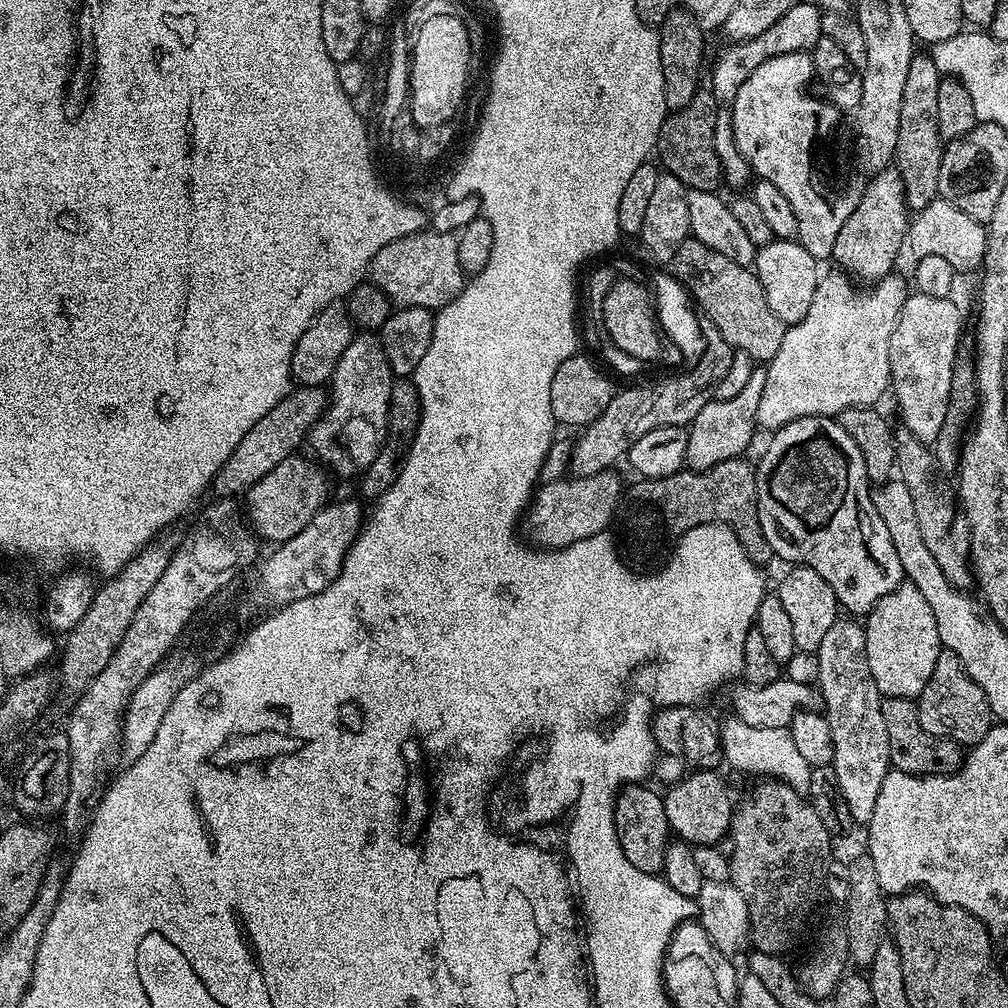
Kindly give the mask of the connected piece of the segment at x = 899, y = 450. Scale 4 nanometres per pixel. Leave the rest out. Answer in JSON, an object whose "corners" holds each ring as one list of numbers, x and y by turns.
{"corners":[[903,426,895,429,896,433,896,466,898,480,910,490,914,500,915,513,918,516,918,527,922,532,922,539,927,549,939,565,939,569,957,590,968,590,973,587,970,554,970,522,958,507,953,493,940,485,936,458,933,449,923,444,910,430]]}

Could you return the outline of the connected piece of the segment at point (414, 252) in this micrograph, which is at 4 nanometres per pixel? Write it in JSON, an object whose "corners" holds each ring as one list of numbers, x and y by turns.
{"corners":[[418,230,390,242,390,246,382,246,372,259,370,280,387,294,393,305,429,310,444,308,459,295,466,283,466,274,458,262,456,236,450,232]]}

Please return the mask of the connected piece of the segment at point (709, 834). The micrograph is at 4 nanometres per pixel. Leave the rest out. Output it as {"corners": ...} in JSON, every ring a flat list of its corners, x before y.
{"corners":[[692,770,689,773,685,780,678,781,669,792,663,793,668,827,679,839,690,845,719,845,720,839,723,836,725,839,732,827,734,799,732,800,731,794,728,793,719,771]]}

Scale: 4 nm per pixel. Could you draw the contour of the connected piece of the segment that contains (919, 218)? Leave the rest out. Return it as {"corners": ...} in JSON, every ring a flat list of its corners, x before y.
{"corners":[[937,198,911,217,906,248,916,258,938,254,946,258,946,262,950,262,958,274,972,272,975,268,977,271,983,265,988,249,988,229,981,221,970,218,970,214,958,210,958,206,950,206,950,202]]}

